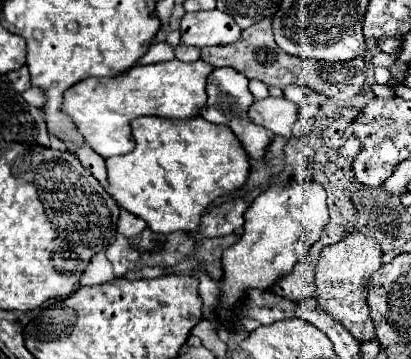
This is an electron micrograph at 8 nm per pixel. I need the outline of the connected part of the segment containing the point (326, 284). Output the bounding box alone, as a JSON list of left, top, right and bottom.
[316,234,382,342]

